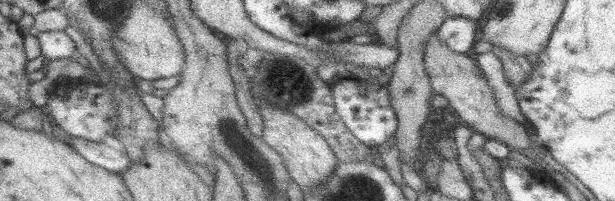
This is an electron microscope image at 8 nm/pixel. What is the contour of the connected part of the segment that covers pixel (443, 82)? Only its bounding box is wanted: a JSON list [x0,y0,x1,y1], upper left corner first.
[424,29,548,158]

